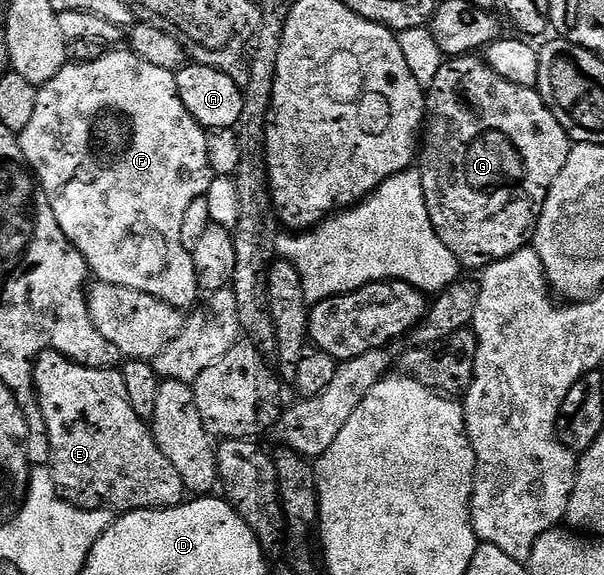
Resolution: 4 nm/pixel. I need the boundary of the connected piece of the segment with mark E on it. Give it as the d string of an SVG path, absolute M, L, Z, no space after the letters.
M42 351L35 358L35 395L47 426L45 440L51 446L49 470L57 493L77 507L149 511L156 507L178 507L185 499L185 488L177 469L161 453L150 426L133 413L129 393L125 393L122 370L86 367L68 359L60 351Z

